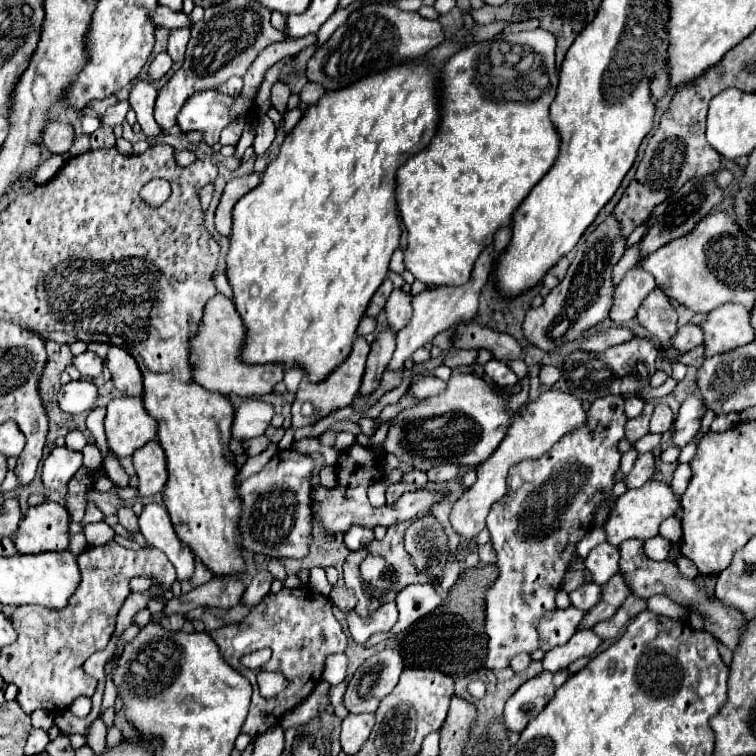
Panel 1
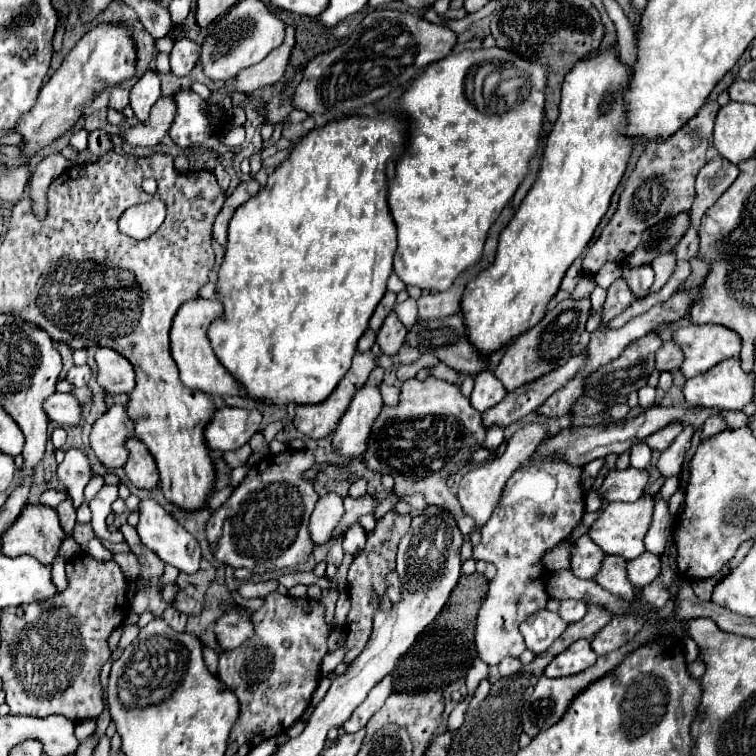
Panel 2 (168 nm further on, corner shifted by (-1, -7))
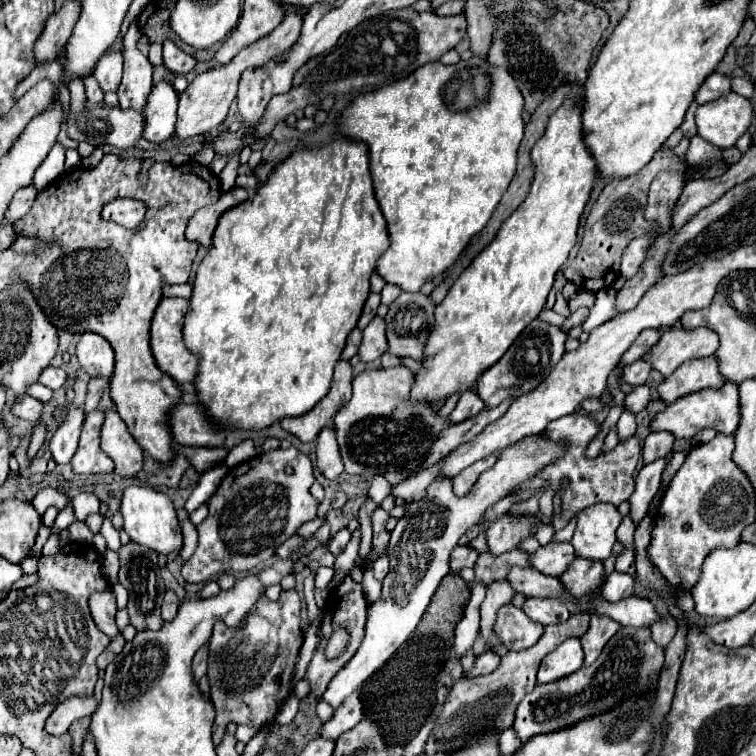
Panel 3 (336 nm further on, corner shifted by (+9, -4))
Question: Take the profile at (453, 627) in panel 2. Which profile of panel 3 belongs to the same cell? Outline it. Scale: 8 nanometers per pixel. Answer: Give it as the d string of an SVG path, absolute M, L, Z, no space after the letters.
M455 572L441 580L423 620L409 640L365 682L365 714L371 716L385 732L387 744L407 744L417 730L427 722L435 706L435 682L451 654L455 626L471 598L469 584Z

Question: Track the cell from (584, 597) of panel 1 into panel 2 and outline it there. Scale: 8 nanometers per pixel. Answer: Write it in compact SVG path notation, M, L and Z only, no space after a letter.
M561 601L561 607L559 607L559 617L565 621L565 623L577 623L583 619L583 615L587 613L587 607L583 607L583 603L575 603L575 601Z

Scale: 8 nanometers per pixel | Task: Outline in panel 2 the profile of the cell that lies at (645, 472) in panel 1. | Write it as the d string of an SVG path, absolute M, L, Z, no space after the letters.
M635 467L623 471L609 471L599 487L599 495L605 501L635 501L647 487L649 473Z

